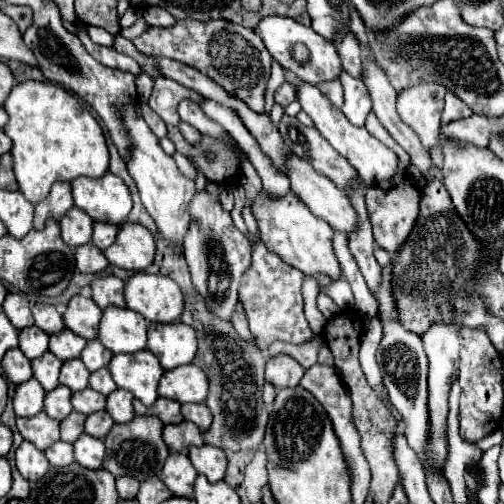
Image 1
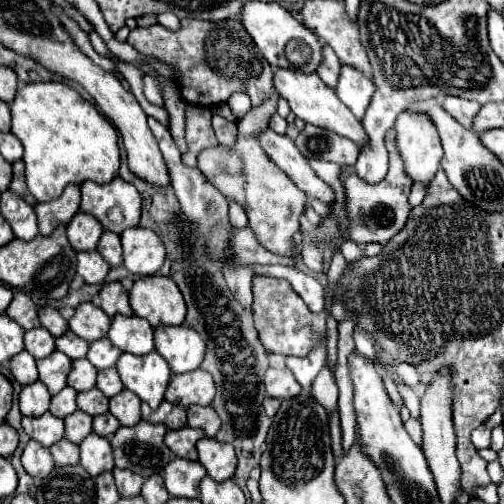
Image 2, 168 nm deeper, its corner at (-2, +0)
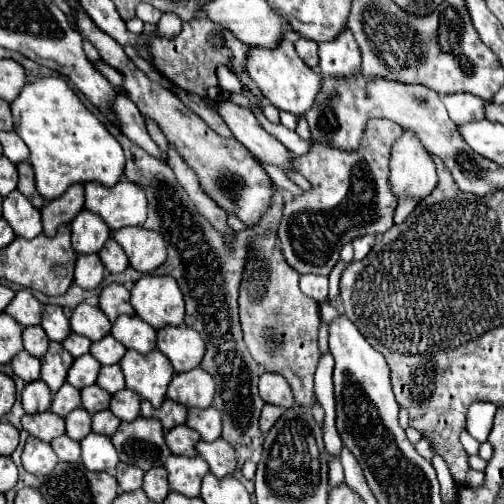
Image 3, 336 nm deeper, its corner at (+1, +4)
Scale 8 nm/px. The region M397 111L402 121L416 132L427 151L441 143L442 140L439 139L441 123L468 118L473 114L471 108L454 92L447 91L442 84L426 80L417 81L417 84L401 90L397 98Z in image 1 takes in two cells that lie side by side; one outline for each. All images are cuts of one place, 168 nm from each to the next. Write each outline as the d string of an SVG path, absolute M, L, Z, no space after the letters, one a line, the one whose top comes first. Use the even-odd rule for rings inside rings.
M420 80L401 90L397 98L398 115L416 132L427 151L442 141L439 133L446 91L442 84Z
M446 91L444 111L441 114L441 123L452 122L462 118L472 116L472 110L469 106L458 98L452 91Z

